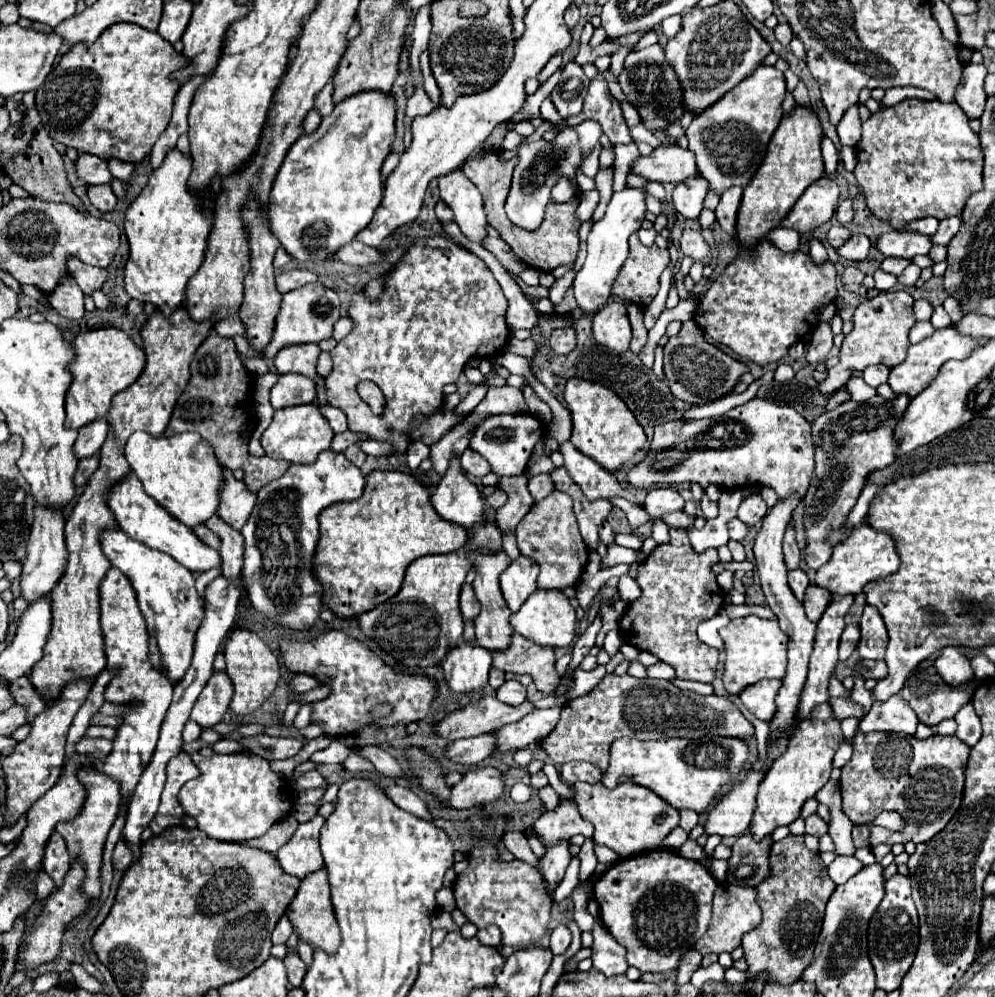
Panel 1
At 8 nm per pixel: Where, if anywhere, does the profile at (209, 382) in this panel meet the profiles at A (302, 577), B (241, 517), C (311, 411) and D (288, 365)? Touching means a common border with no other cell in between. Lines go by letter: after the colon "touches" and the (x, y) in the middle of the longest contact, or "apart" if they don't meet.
A: touches (274, 479)
B: touches (248, 486)
C: touches (278, 459)
D: apart

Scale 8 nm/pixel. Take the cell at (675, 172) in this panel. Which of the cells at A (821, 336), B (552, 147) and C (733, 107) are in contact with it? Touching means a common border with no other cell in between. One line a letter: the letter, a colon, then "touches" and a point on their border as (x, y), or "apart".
A: apart
B: apart
C: touches (695, 159)

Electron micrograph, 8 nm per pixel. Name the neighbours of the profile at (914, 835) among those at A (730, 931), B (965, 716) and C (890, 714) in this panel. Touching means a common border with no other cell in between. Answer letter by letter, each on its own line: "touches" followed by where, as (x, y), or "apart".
A: apart
B: touches (962, 740)
C: touches (886, 731)

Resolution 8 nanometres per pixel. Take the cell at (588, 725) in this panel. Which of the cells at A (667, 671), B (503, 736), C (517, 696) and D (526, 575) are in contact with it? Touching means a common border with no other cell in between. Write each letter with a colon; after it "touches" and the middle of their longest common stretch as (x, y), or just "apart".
A: touches (659, 678)
B: touches (553, 728)
C: apart
D: apart

